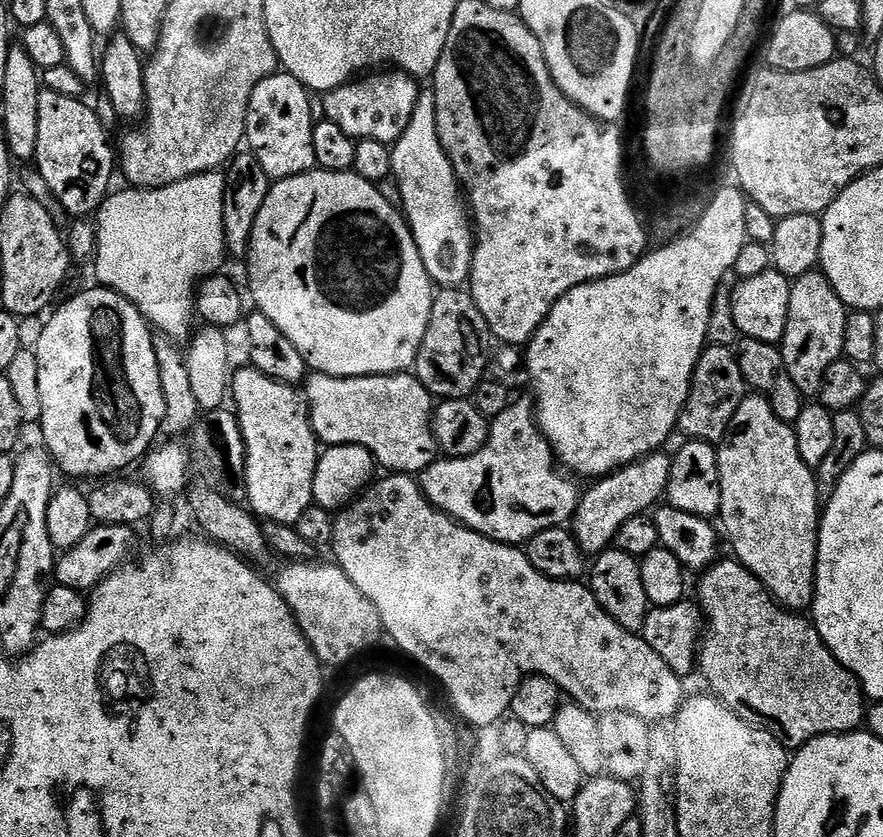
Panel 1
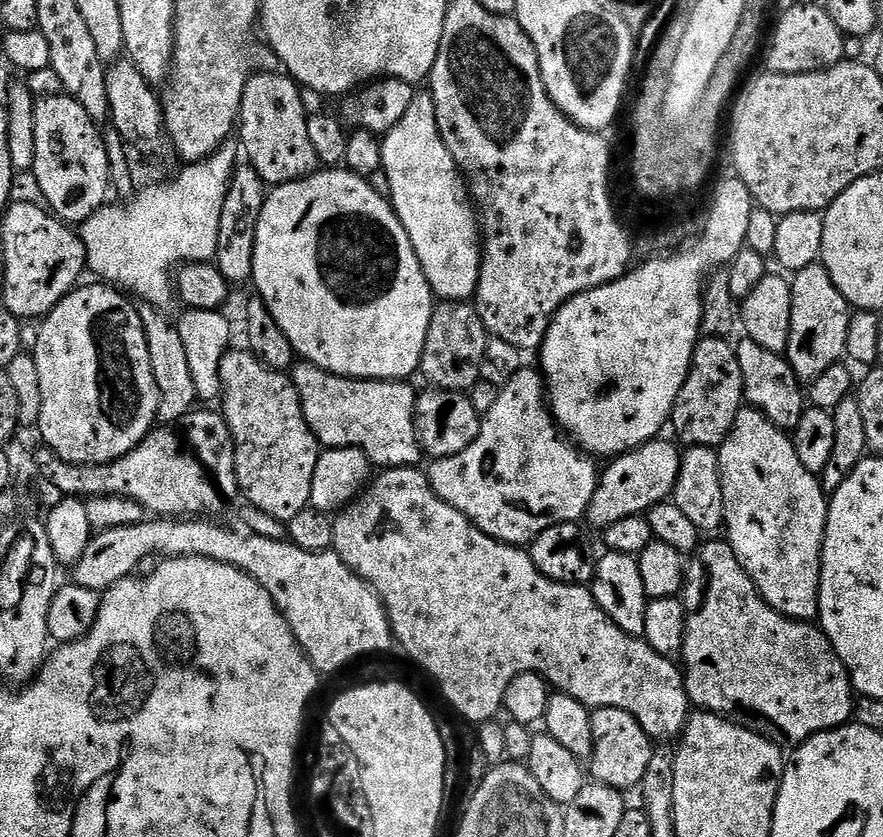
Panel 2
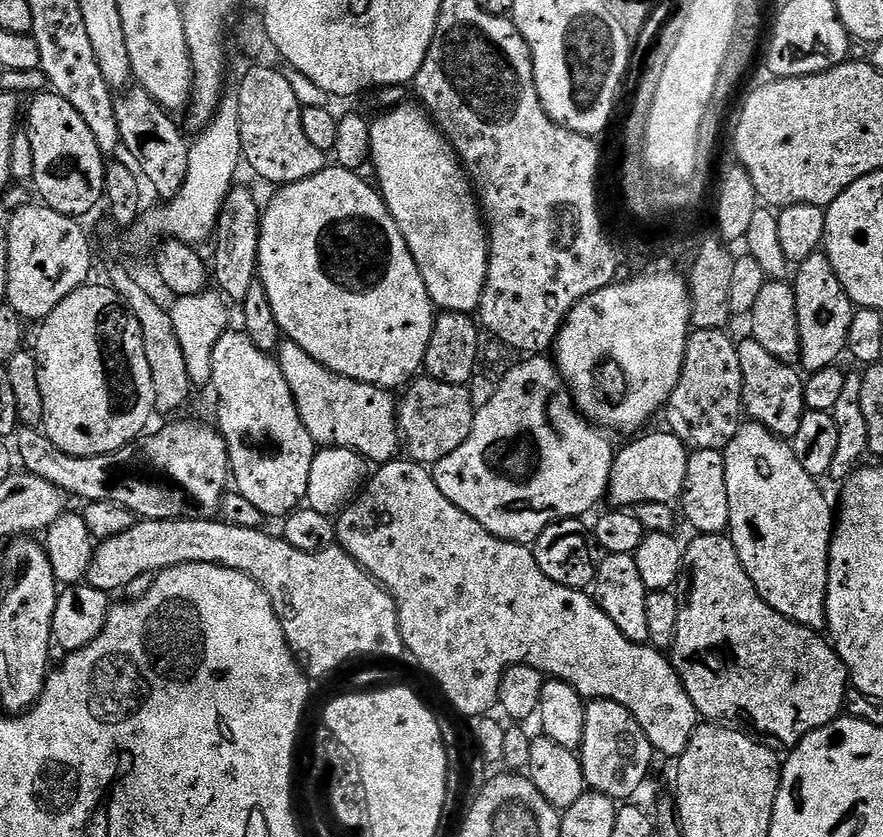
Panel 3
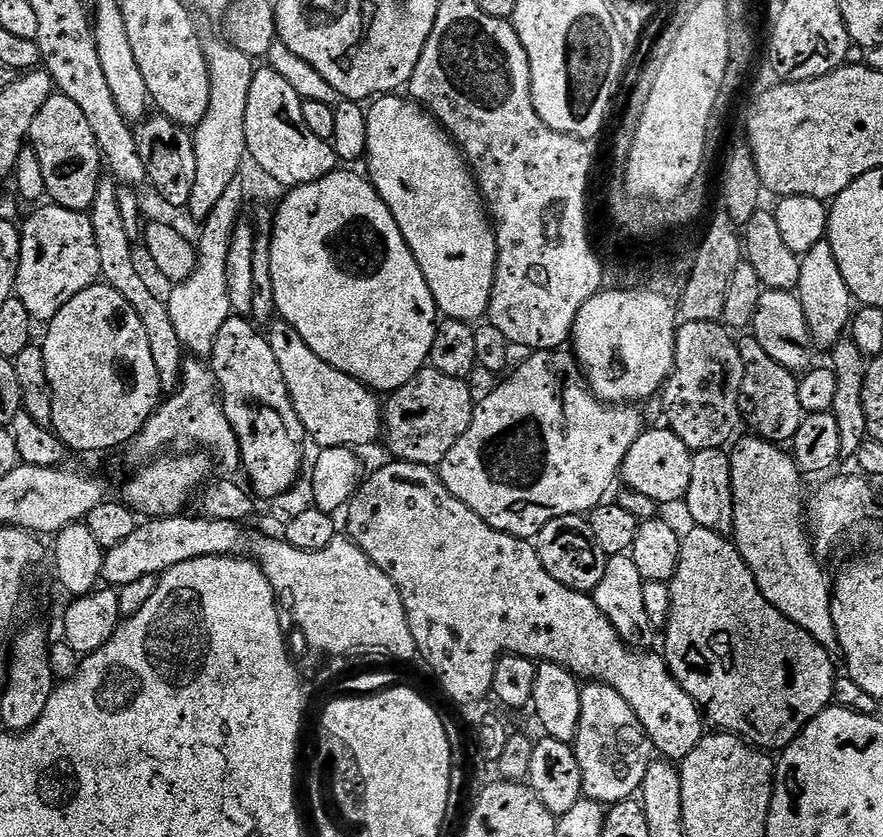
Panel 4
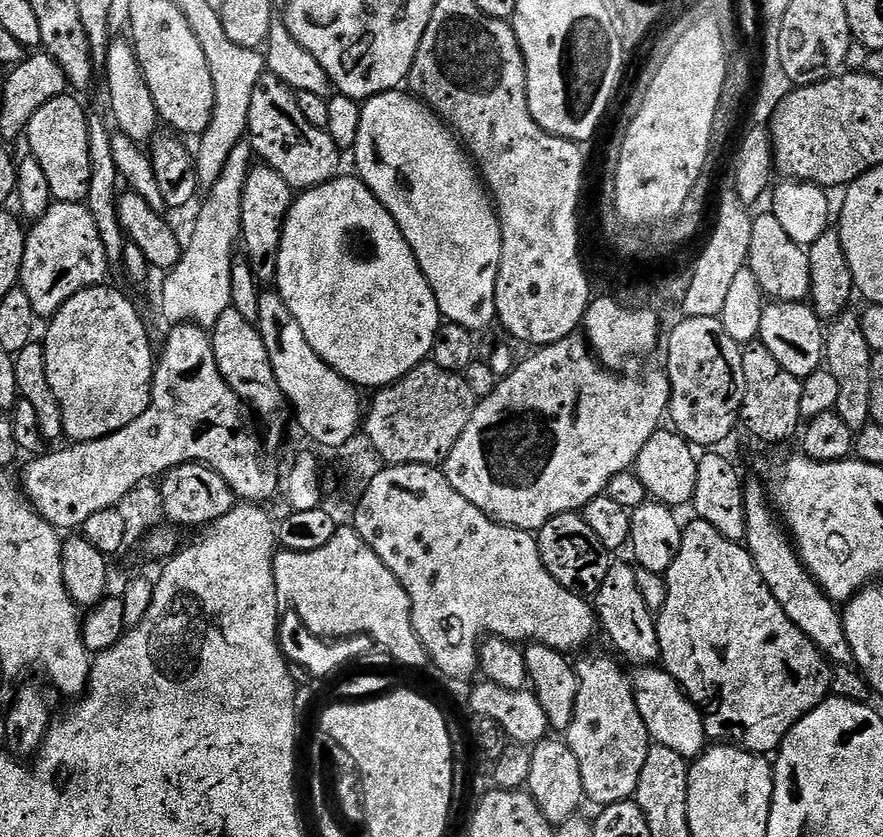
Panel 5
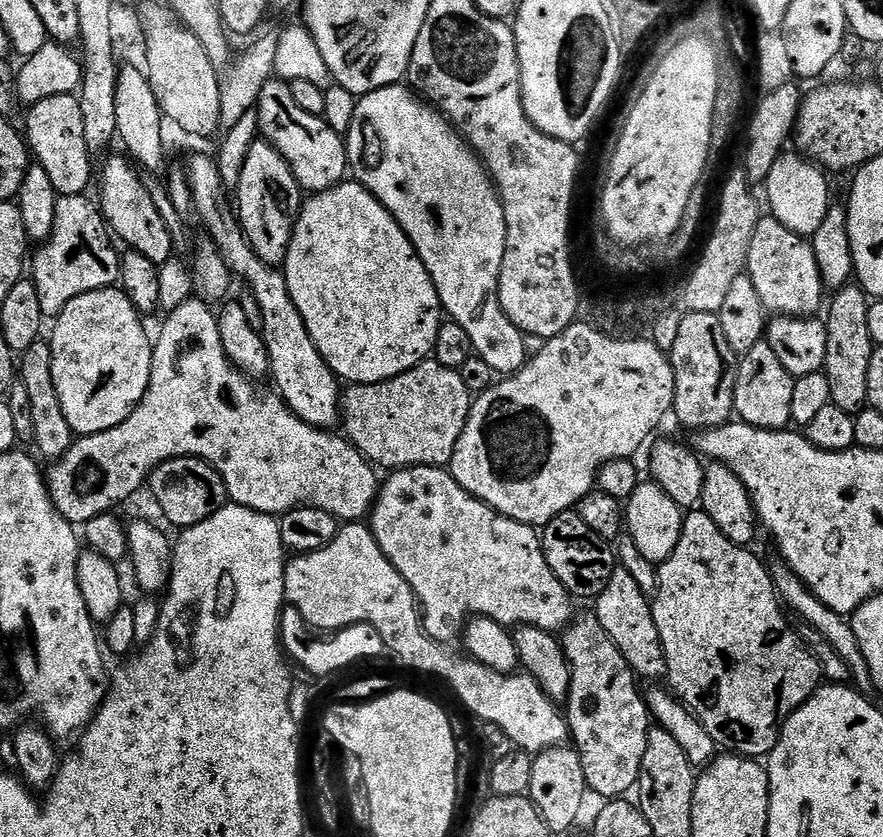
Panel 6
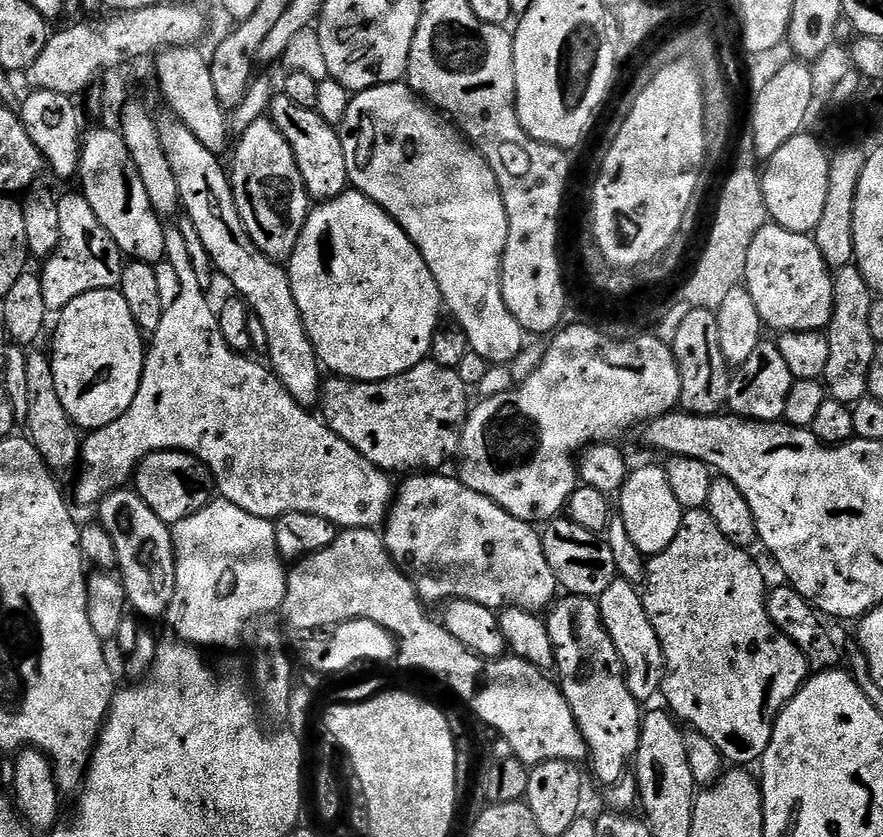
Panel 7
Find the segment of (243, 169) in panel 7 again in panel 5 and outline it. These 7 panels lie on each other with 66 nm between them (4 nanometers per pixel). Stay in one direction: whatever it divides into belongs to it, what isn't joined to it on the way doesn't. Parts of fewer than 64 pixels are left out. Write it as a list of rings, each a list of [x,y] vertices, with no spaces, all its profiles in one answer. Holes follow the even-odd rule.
[[[267,166],[253,167],[245,192],[242,194],[241,230],[243,255],[252,268],[257,281],[264,286],[275,285],[278,270],[278,250],[282,242],[284,220],[292,208],[294,189],[288,185],[286,178]]]

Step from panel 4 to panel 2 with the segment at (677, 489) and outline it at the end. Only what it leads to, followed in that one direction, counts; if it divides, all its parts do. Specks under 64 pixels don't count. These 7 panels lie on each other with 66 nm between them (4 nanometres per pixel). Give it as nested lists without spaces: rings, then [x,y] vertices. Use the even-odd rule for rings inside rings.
[[[657,438],[641,448],[623,452],[609,463],[612,465],[605,472],[603,469],[599,473],[594,498],[588,507],[587,523],[603,530],[621,518],[643,516],[655,504],[665,503],[673,495],[682,452],[671,439],[664,439]]]

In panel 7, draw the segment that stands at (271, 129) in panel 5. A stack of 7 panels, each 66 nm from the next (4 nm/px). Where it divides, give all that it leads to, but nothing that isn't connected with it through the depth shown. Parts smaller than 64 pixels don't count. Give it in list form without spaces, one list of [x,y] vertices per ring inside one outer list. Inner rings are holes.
[[[276,94],[268,108],[267,115],[282,130],[286,142],[290,142],[290,150],[294,150],[294,158],[298,162],[298,170],[302,170],[302,182],[306,186],[309,197],[313,201],[333,200],[343,194],[349,187],[346,174],[346,154],[342,154],[342,142],[339,131],[327,124],[316,113],[316,109],[306,109],[292,102],[283,94]]]

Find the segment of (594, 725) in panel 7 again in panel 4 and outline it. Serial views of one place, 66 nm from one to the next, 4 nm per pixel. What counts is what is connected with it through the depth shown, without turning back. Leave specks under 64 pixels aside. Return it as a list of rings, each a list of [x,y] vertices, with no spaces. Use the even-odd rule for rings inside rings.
[[[588,682],[580,689],[582,714],[574,747],[582,774],[582,793],[587,799],[605,806],[631,800],[639,793],[654,759],[652,739],[646,734],[638,714],[608,684]]]

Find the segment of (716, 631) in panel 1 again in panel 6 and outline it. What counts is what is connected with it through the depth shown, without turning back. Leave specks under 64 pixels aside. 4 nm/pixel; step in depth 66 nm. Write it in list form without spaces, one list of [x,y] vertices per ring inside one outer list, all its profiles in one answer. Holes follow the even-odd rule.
[[[689,511],[684,518],[682,534],[678,538],[678,546],[674,546],[674,554],[670,554],[670,558],[666,558],[658,566],[656,591],[651,597],[651,601],[654,626],[658,626],[658,634],[662,638],[666,684],[672,695],[696,715],[698,722],[702,722],[702,726],[706,726],[706,734],[710,734],[710,738],[714,738],[717,749],[737,756],[764,758],[774,750],[774,746],[780,737],[780,730],[794,714],[794,710],[798,710],[816,692],[816,689],[821,687],[822,673],[815,651],[809,647],[803,635],[799,636],[788,625],[787,618],[789,619],[789,617],[782,607],[780,597],[776,595],[776,582],[773,573],[770,568],[768,572],[767,566],[751,552],[752,550],[751,547],[735,544],[729,538],[726,538],[723,530],[716,526],[713,519],[703,511]]]

